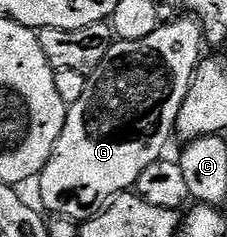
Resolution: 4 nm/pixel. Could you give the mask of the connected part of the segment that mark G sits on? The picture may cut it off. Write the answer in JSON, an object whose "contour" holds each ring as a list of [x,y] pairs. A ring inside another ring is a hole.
{"contour":[[[192,16],[184,17],[185,18],[179,19],[178,22],[171,23],[170,26],[165,26],[166,24],[158,25],[157,30],[151,32],[151,36],[143,36],[143,40],[131,40],[130,42],[114,41],[107,52],[107,56],[103,56],[99,68],[95,68],[93,73],[88,75],[85,87],[83,88],[83,97],[79,100],[75,100],[75,104],[66,109],[63,132],[59,132],[59,140],[55,144],[51,160],[47,160],[47,164],[39,175],[42,202],[40,202],[40,205],[44,207],[50,215],[72,218],[74,220],[84,220],[93,214],[98,214],[116,194],[124,194],[132,191],[134,187],[136,187],[140,174],[143,173],[149,165],[158,162],[166,153],[165,145],[168,144],[169,137],[171,139],[174,137],[177,128],[179,108],[183,108],[183,96],[187,96],[187,88],[191,84],[191,76],[195,72],[197,63],[200,62],[203,57],[201,24]]]}

